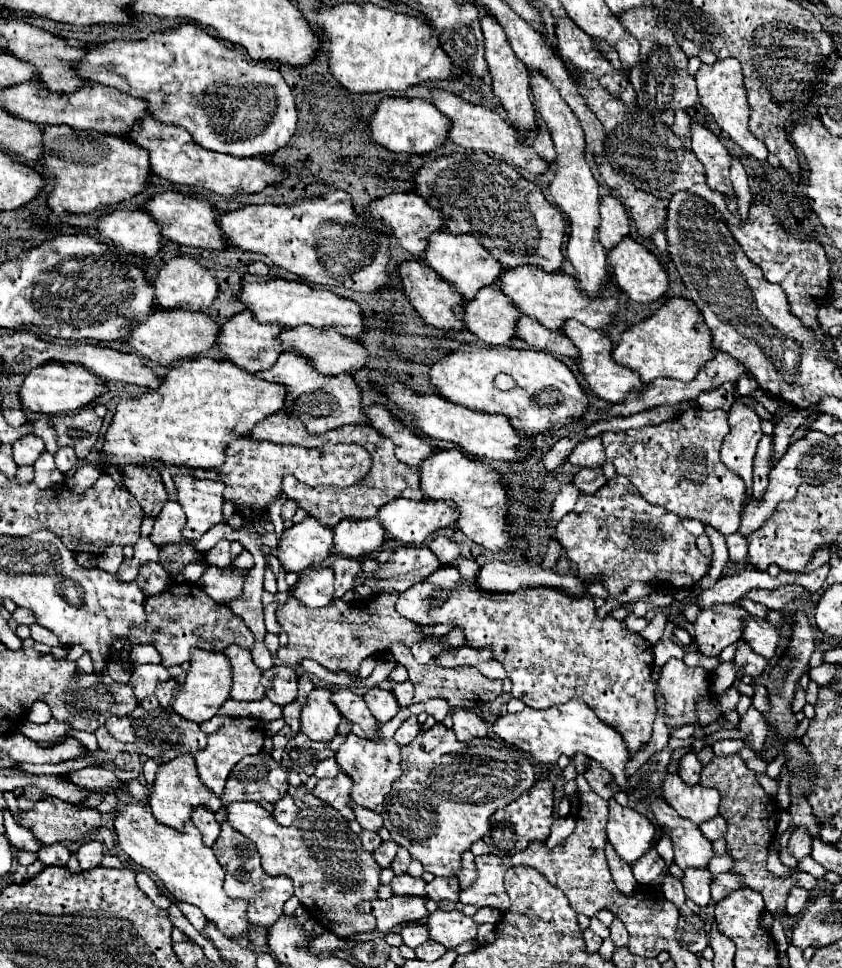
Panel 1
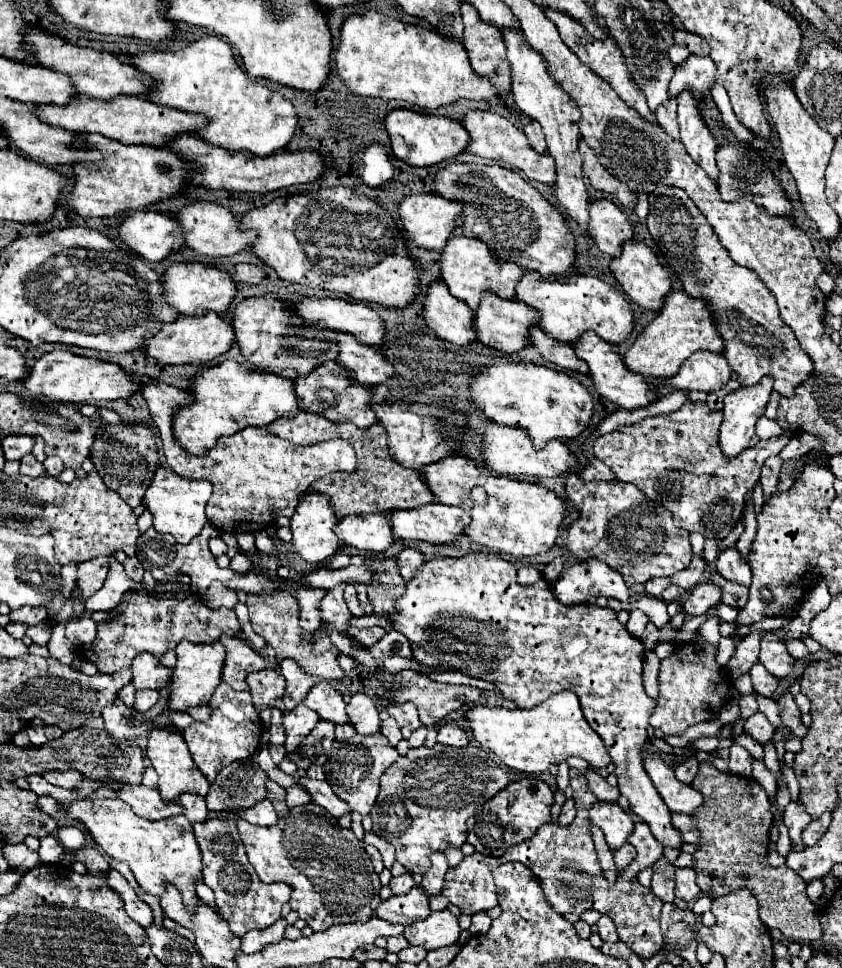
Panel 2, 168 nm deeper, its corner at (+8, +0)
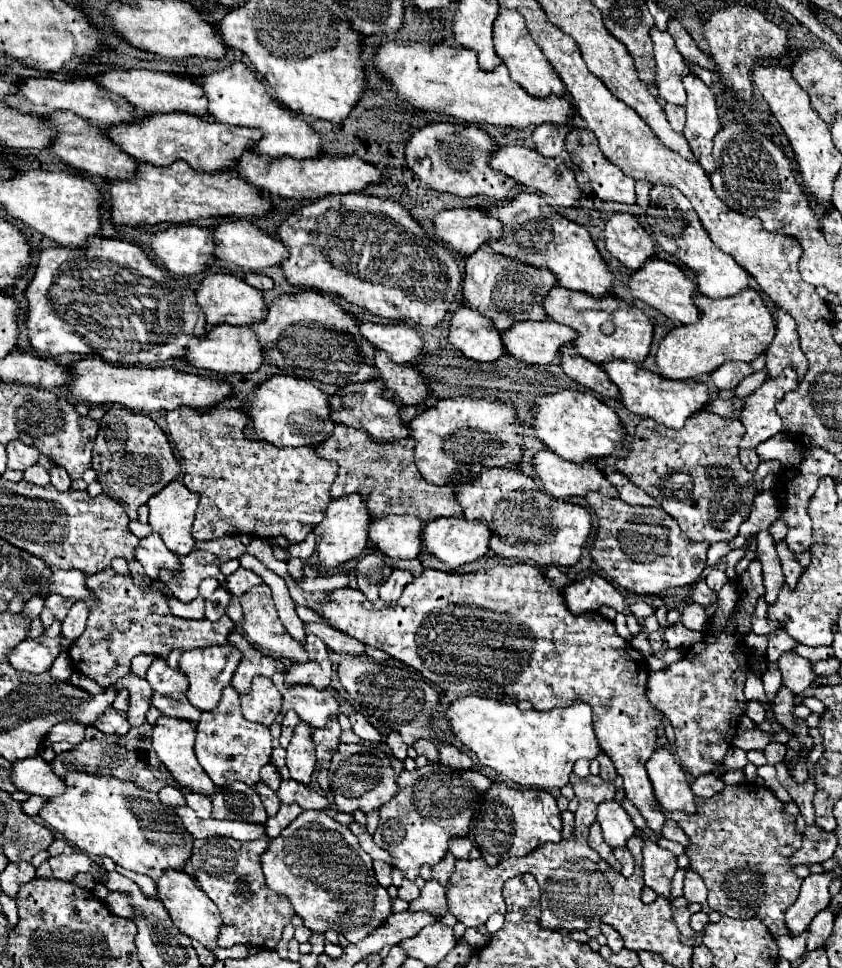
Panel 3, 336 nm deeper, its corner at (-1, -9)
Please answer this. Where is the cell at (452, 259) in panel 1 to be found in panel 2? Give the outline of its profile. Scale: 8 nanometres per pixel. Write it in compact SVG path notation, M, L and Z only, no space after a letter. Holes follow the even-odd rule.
M455 235L449 237L447 245L443 247L439 267L441 267L441 279L449 287L451 295L465 301L471 309L477 309L483 291L493 291L503 299L513 299L515 285L523 277L523 269L513 261L503 261L501 267L501 261L491 255L489 247L483 241L469 237L455 237Z

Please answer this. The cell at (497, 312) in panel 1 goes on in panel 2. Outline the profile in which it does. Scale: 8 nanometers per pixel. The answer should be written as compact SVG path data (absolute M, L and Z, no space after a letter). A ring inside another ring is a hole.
M485 293L481 295L481 303L477 307L477 315L475 315L475 333L477 333L477 341L481 341L487 347L493 347L501 353L515 353L521 351L527 343L529 343L529 327L537 325L537 311L533 311L529 305L517 301L517 299L501 299L499 295L493 293Z

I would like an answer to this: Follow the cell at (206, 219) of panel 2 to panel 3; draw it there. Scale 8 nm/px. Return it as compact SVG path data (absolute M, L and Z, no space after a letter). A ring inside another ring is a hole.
M226 220L216 228L216 256L224 262L248 266L250 270L260 272L268 266L278 266L282 260L288 258L288 254L290 254L288 248L278 238L260 230L248 220Z

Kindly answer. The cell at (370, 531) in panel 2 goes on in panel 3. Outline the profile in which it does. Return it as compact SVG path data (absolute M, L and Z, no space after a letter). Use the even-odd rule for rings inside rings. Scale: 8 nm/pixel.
M384 516L370 524L372 544L386 556L416 558L422 552L424 522L416 516Z

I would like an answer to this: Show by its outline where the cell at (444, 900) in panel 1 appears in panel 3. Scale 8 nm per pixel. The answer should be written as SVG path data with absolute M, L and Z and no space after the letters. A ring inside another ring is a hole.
M446 852L446 856L442 858L442 862L438 862L438 866L430 870L430 876L436 878L444 888L448 886L448 878L450 878L450 874L454 872L454 860L456 860L456 858L452 856L452 852Z

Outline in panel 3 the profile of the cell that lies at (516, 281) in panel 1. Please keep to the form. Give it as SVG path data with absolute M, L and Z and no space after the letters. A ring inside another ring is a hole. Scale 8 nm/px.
M556 286L546 296L544 308L546 308L550 320L554 320L558 324L566 324L578 332L574 348L578 350L580 356L584 356L586 360L590 360L594 364L604 364L610 360L632 360L636 364L642 364L646 360L646 356L650 354L652 334L654 334L652 322L648 320L648 316L642 310L626 304L624 300L620 300L616 296L594 298L594 296L588 296L586 292L574 292L574 290ZM606 322L614 324L612 334L602 332L602 324L606 324Z

